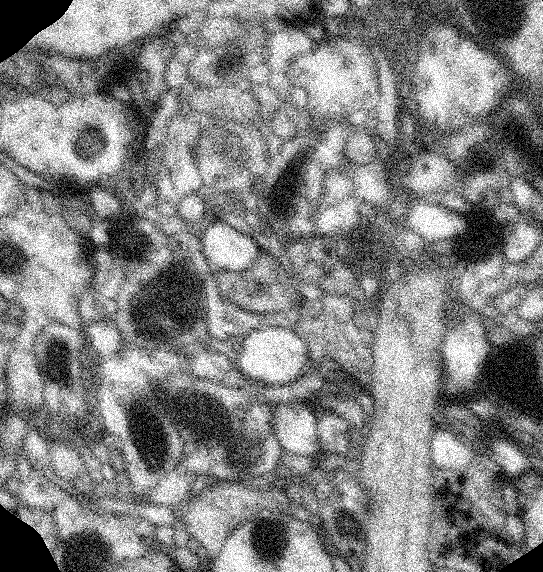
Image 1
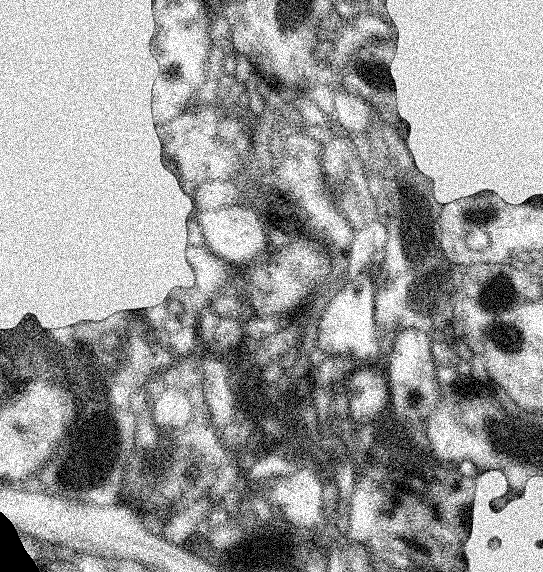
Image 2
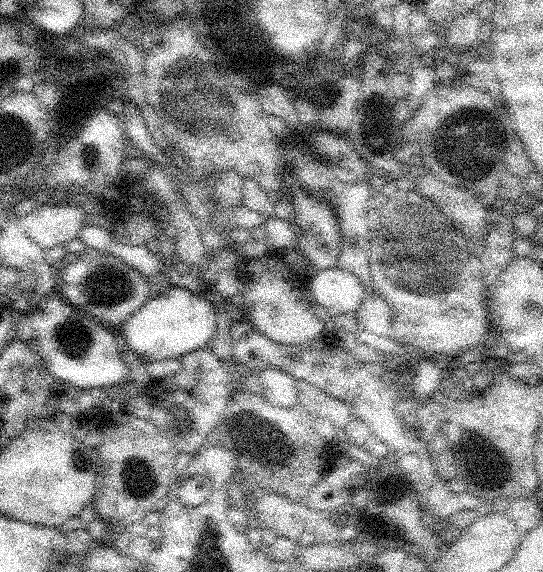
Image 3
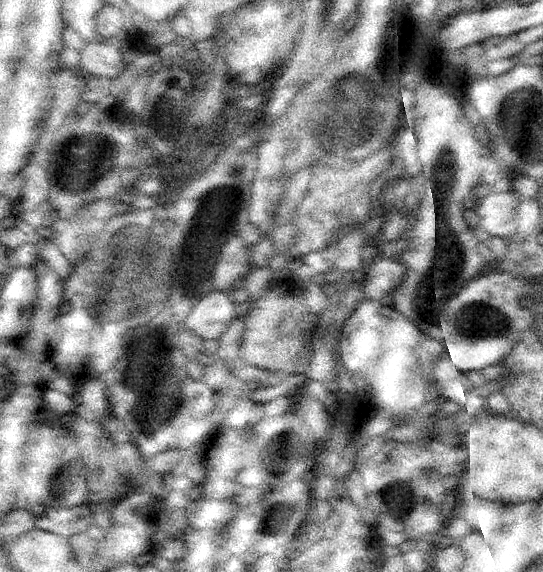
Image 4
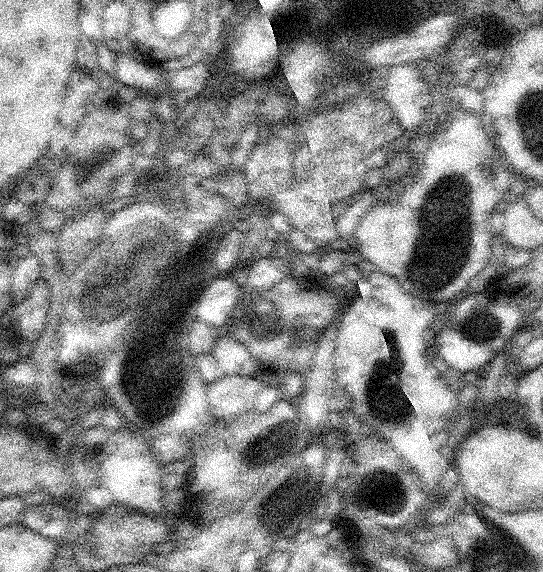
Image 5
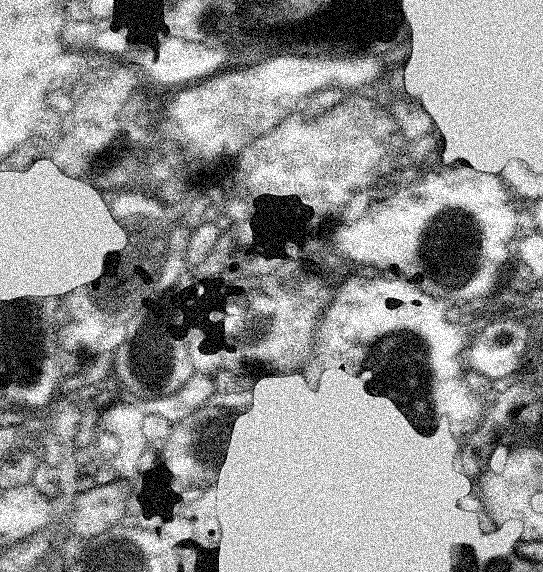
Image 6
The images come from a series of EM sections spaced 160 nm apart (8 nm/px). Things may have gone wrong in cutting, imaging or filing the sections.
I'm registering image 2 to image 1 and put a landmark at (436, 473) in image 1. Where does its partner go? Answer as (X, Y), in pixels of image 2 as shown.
(398, 493)

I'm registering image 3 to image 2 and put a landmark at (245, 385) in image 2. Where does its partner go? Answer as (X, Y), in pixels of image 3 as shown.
(200, 210)

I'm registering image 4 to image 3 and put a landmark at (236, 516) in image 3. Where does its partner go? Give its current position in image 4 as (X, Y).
(311, 535)

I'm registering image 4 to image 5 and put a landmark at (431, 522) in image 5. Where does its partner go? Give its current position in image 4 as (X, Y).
(432, 529)

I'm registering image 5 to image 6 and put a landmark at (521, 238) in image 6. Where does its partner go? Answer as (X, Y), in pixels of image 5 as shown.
(516, 216)

